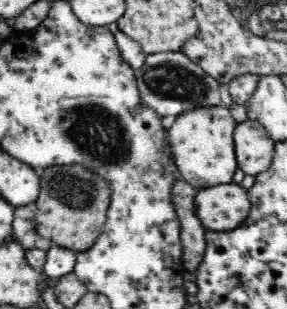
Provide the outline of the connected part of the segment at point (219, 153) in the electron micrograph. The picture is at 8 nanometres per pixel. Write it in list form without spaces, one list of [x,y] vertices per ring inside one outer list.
[[[223,104],[194,107],[176,117],[167,130],[167,142],[180,176],[195,189],[230,184],[237,169],[233,132],[236,120]]]

